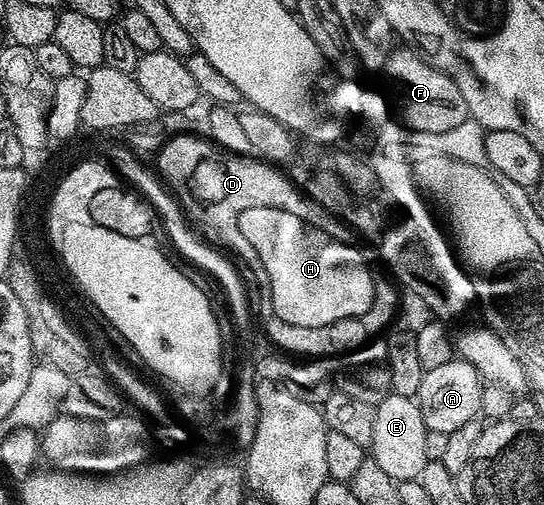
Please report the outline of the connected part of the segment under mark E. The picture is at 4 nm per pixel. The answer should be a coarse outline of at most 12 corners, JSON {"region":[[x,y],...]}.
{"region":[[415,398],[375,403],[370,457],[397,484],[426,468]]}

